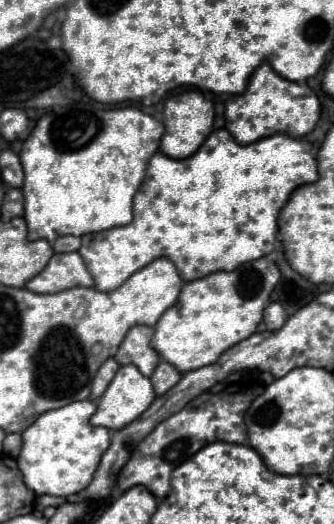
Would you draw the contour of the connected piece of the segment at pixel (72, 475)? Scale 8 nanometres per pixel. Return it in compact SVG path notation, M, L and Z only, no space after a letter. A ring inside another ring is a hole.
M75 401L67 407L43 413L25 433L17 465L25 485L37 495L69 497L83 491L99 467L101 455L111 443L111 433L105 427L91 427L89 419L95 413L93 401Z

